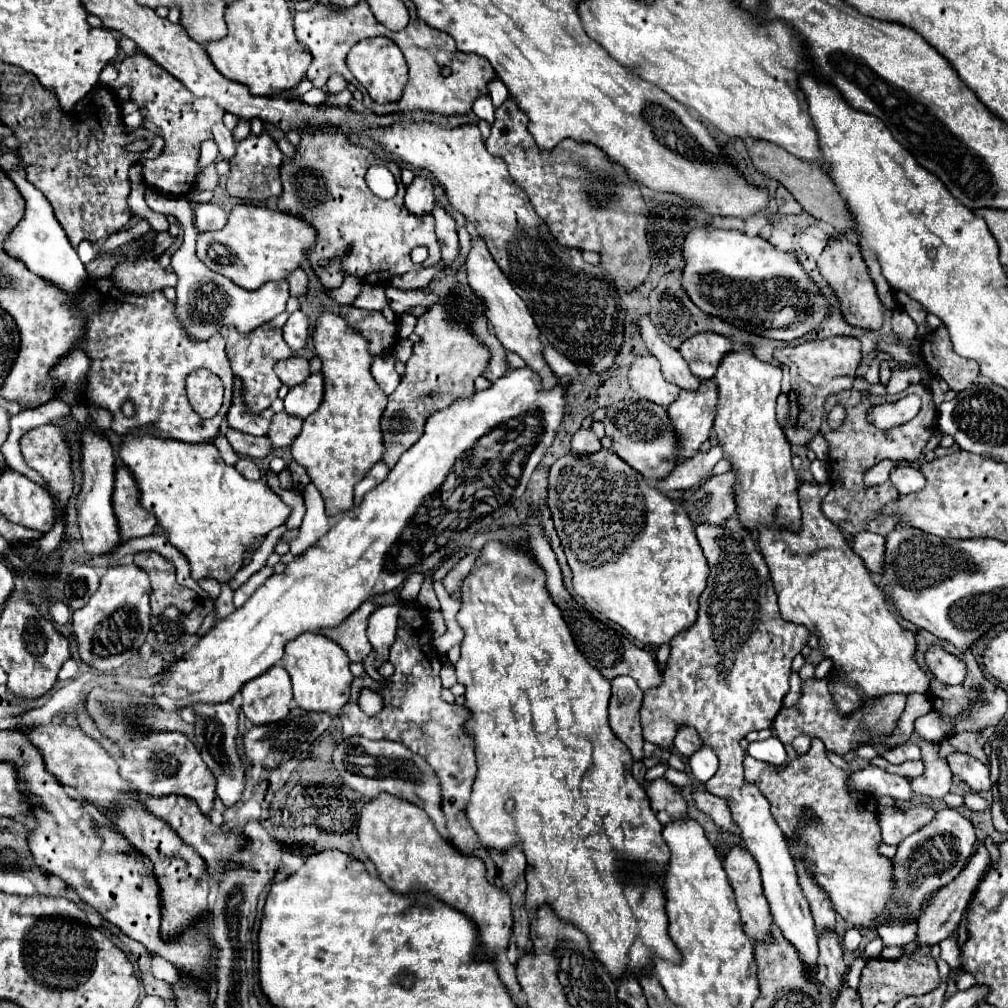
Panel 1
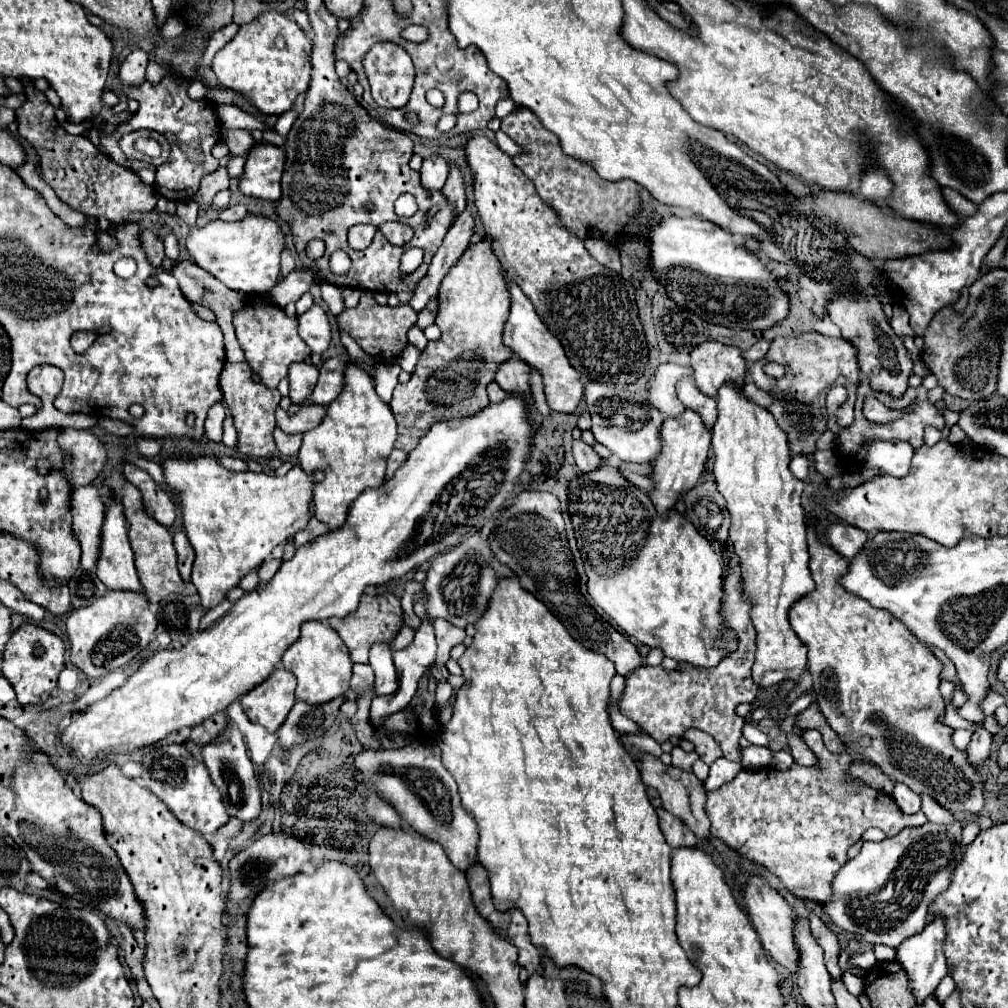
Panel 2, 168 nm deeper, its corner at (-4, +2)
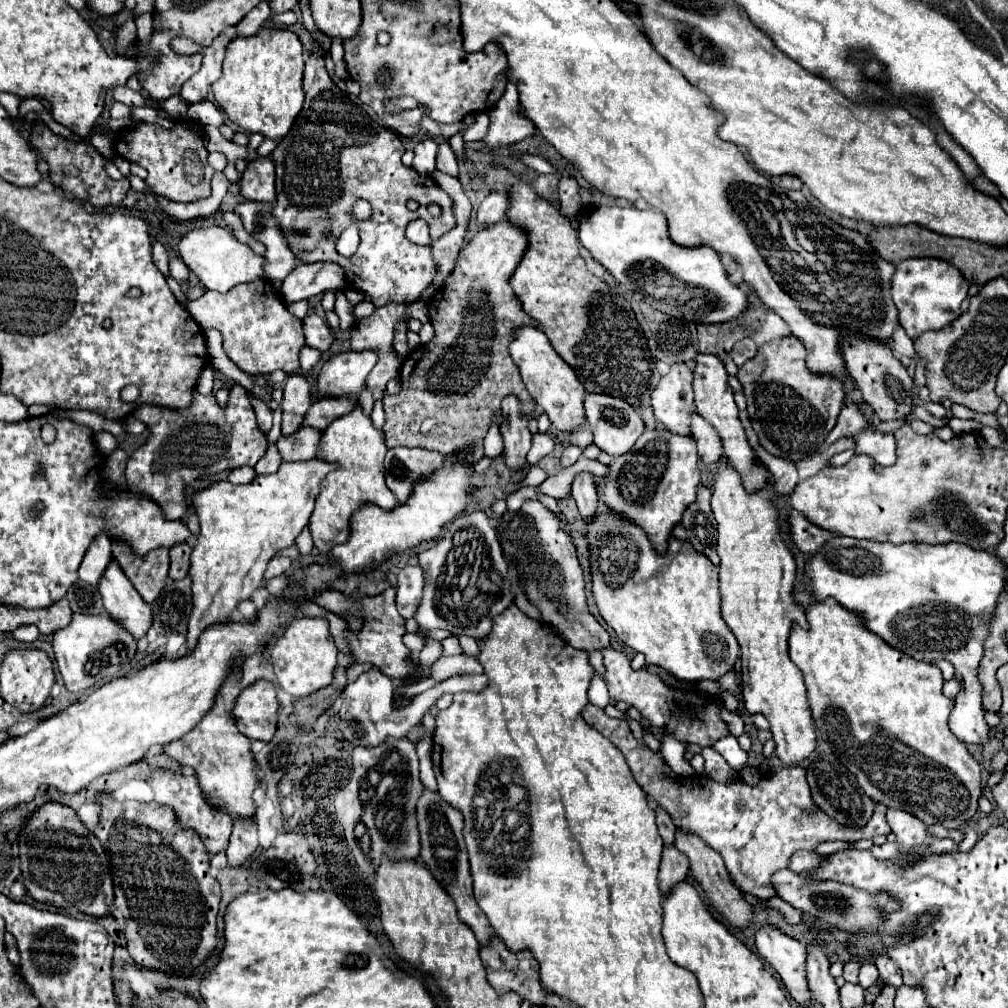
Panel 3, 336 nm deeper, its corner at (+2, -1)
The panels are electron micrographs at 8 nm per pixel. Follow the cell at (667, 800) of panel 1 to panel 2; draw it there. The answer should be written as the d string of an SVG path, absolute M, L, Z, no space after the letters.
M661 807L657 809L657 815L659 815L661 831L673 849L675 847L697 847L699 845L699 839L695 837L695 833L679 817L675 817L673 813L669 813Z

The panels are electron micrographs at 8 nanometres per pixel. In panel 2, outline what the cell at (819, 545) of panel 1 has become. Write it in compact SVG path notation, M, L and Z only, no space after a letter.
M815 519L809 523L809 535L809 569L815 579L815 591L791 605L789 623L809 649L809 671L813 675L813 691L821 705L821 713L851 751L879 765L893 781L903 781L915 793L927 791L949 811L979 813L983 809L983 781L977 771L971 769L967 755L953 747L953 729L939 723L939 715L945 709L939 693L939 659L899 619L883 609L875 609L841 585L841 577L849 571L849 561L833 547L813 545L819 543Z

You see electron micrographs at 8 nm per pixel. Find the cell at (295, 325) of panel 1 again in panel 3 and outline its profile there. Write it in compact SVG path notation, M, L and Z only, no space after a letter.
M309 314L305 320L303 320L303 330L305 330L305 342L311 346L311 348L317 348L317 350L327 350L335 338L333 330L329 328L329 324L319 318L317 314Z

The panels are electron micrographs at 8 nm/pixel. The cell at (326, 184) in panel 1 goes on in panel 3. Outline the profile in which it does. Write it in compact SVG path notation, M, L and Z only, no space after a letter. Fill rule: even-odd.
M319 46L315 48L313 54L307 56L303 90L305 90L305 106L299 112L299 116L297 116L293 128L289 130L289 134L285 136L285 140L281 140L271 154L271 158L275 162L275 174L277 174L277 178L275 178L277 202L273 208L273 216L277 216L277 220L283 224L285 234L289 236L289 246L293 248L293 254L301 262L309 262L309 264L311 262L337 262L345 270L347 286L371 296L375 306L383 306L389 300L403 302L403 304L411 304L411 302L419 300L421 292L425 288L429 288L429 284L433 282L433 278L437 274L437 264L431 256L431 246L417 246L417 244L409 242L405 238L405 228L411 220L421 218L431 228L431 240L441 238L455 224L451 196L437 186L433 176L421 176L413 168L409 168L401 162L405 146L399 140L399 136L393 130L371 120L361 106L353 104L333 84L333 80L329 78L327 70L325 70L325 58L323 58L323 52ZM359 198L363 198L371 204L371 216L363 222L365 226L359 226L361 228L361 244L359 244L357 252L351 258L343 258L335 250L335 240L349 224L359 224L359 220L353 216L353 206ZM409 198L415 198L419 202L417 212L407 210L405 202ZM429 204L441 206L441 216L431 216L427 210ZM329 214L333 216L331 224L323 220ZM293 228L309 228L309 232L305 236L301 236L301 234L295 234Z

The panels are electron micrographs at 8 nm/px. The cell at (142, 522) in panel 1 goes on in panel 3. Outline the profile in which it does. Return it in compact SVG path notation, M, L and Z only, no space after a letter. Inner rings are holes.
M233 384L229 390L227 408L221 408L215 396L203 396L193 390L193 402L185 410L171 410L161 406L139 406L133 416L143 420L151 428L151 436L145 446L137 448L127 460L127 488L133 492L149 494L165 512L169 520L181 520L189 506L185 486L211 474L225 470L255 466L265 454L267 440L255 420L255 410L249 402L245 388ZM175 452L175 454L173 454ZM165 472L165 474L161 474Z

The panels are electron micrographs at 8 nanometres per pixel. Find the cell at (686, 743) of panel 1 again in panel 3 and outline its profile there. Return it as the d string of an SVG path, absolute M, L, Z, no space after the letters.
M707 746L701 750L701 756L705 758L705 770L703 770L705 776L709 776L721 784L731 784L737 780L737 770L731 768L719 752L713 752L713 748Z

